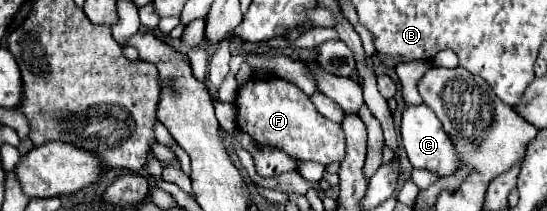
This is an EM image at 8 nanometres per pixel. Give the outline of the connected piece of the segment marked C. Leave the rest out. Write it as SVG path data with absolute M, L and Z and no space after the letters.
M421 104L421 106L407 106L403 112L403 124L401 124L401 136L403 136L403 146L407 150L409 162L415 168L425 168L437 176L449 176L457 170L459 166L459 154L449 138L449 134L443 130L439 118L435 116L435 112Z

